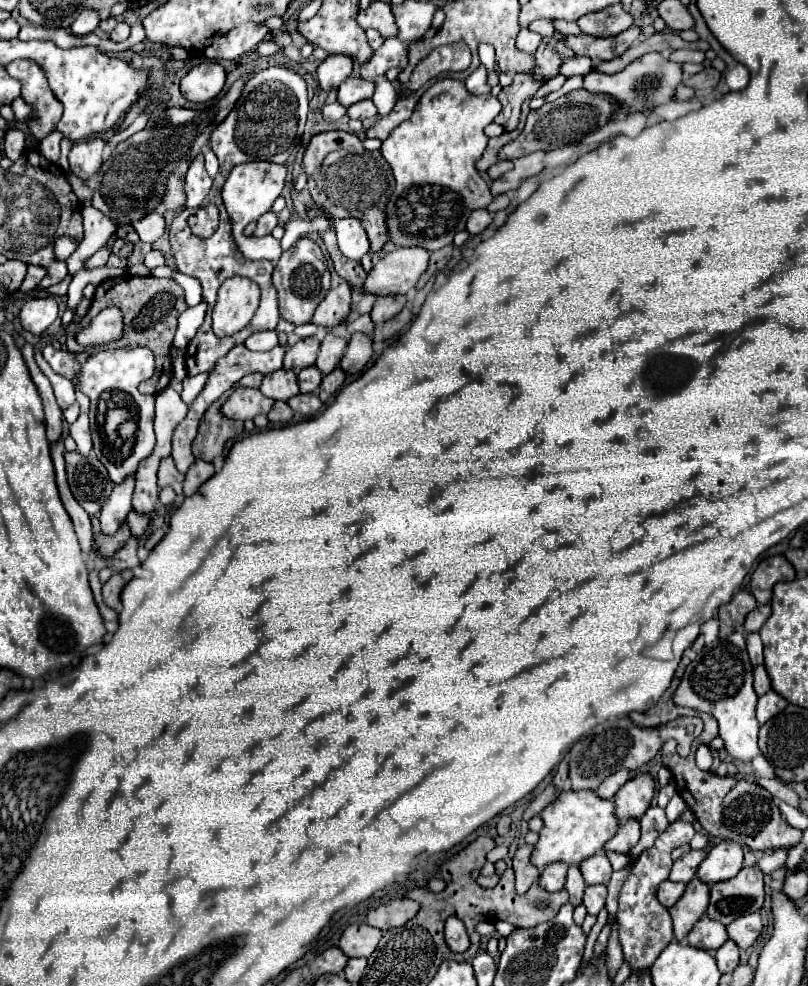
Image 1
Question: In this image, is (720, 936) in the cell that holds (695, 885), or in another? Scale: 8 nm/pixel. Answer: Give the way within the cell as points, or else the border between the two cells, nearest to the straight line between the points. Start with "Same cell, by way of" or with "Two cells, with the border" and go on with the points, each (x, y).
Two cells, with the border (685, 941), (686, 936), (694, 927), (694, 924), (696, 924), (696, 922), (698, 922), (698, 920), (700, 920), (700, 918), (703, 918), (705, 915)

